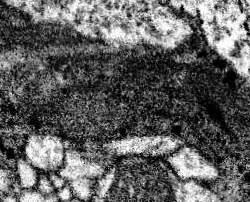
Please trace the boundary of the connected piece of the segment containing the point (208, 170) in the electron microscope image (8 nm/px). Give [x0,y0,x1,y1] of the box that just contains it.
[163,146,219,184]

